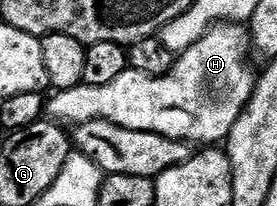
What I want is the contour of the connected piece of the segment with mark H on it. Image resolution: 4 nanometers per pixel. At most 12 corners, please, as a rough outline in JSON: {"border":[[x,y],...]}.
{"border":[[241,24],[166,76],[54,91],[48,119],[228,141],[257,87]]}

